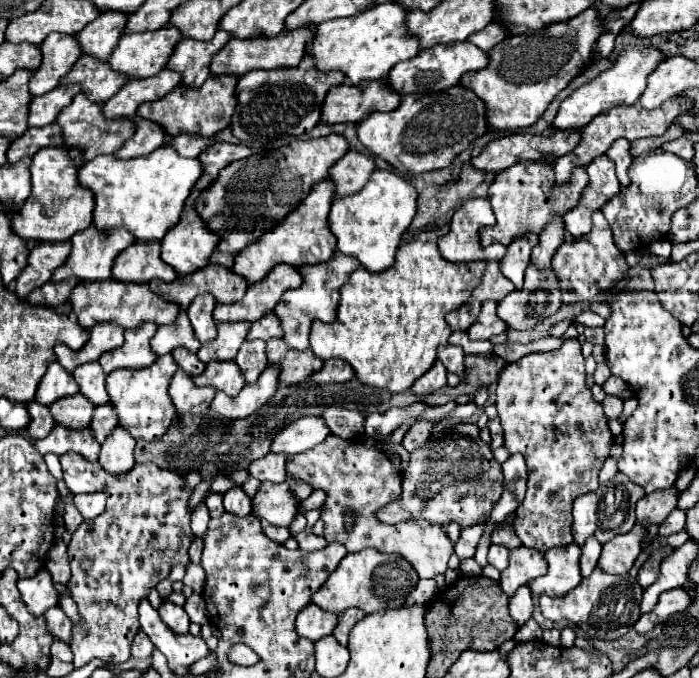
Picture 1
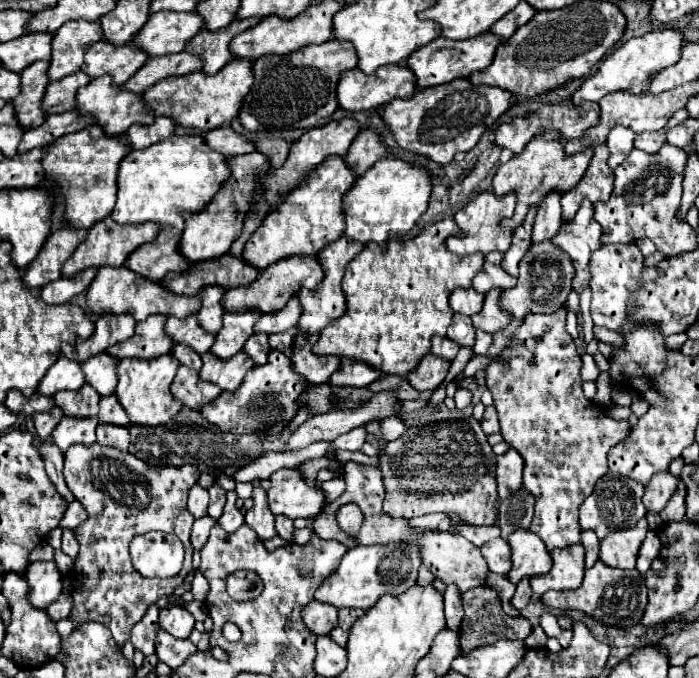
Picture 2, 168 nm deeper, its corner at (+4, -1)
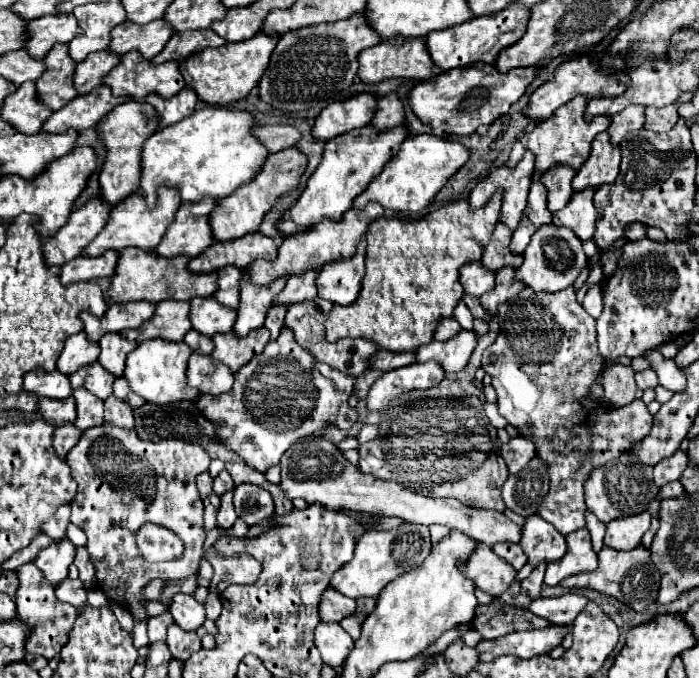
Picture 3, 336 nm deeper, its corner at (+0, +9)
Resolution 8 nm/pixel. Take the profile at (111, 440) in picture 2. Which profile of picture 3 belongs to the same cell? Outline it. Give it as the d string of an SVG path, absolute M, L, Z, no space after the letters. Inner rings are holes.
M112 395L104 403L106 403L106 411L104 411L106 423L112 423L112 425L118 425L124 429L134 427L134 411L130 405L126 405L126 401Z

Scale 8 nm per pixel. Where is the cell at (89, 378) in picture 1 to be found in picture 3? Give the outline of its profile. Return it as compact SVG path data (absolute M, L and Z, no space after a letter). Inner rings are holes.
M106 333L106 337L102 337L102 341L100 341L100 347L102 347L102 353L100 353L98 361L102 363L102 367L108 369L110 373L114 373L116 377L122 377L126 355L136 345L130 343L128 339L124 339L120 333Z

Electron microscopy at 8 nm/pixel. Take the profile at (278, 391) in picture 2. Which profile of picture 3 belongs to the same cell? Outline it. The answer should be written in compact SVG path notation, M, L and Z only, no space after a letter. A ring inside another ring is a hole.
M284 327L278 339L266 345L262 355L254 357L236 373L230 393L220 397L200 395L194 405L214 423L216 437L226 449L240 455L252 469L266 473L272 465L280 463L280 457L298 439L316 435L328 425L342 431L352 429L358 421L358 411L348 405L354 383L356 377L336 369L328 371L320 361L314 361L314 357L294 341L294 333Z

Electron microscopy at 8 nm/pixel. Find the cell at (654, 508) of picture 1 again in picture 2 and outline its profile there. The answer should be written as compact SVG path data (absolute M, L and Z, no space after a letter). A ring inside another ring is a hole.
M658 473L654 475L654 479L650 479L650 483L646 485L646 493L644 493L644 507L648 513L660 513L666 503L670 501L670 497L674 495L678 485L678 479L672 477L670 473Z

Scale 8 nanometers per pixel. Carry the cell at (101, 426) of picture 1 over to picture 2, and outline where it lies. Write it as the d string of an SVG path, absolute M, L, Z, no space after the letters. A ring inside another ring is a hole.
M108 395L100 399L100 413L98 413L100 423L112 423L112 425L128 425L128 417L122 411L122 405L118 403L116 395Z

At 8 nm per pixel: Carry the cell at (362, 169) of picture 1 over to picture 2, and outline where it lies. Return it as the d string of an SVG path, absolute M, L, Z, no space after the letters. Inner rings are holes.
M362 131L350 145L344 161L360 177L384 155L386 155L386 145L382 143L380 135L374 131Z

